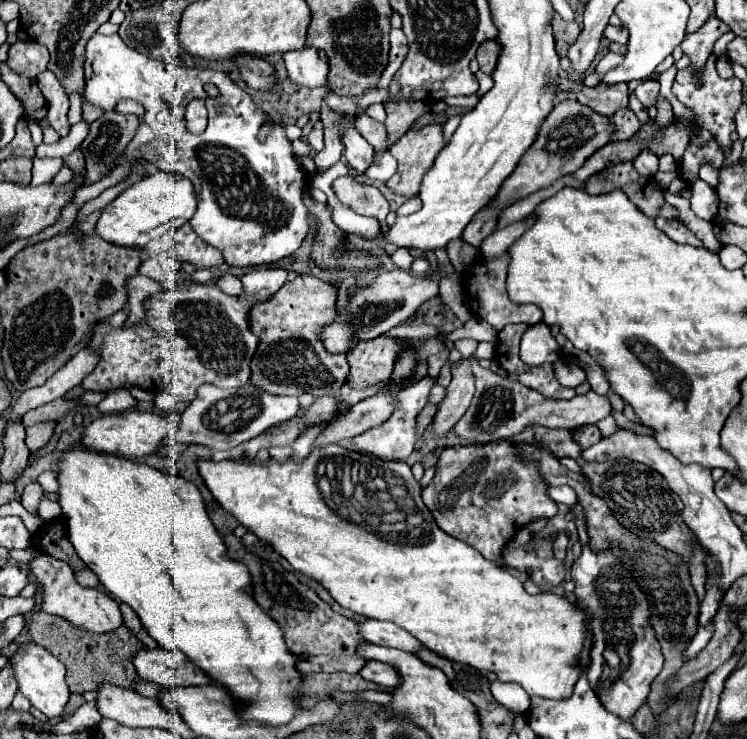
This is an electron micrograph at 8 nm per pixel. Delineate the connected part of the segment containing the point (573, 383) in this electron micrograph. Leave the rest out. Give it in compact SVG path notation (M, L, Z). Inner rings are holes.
M558 360L554 364L554 374L556 374L556 380L566 388L576 388L582 382L586 382L586 372L576 362Z

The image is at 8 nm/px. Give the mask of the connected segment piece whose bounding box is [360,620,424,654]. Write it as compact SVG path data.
M366 620L360 622L360 632L362 636L378 646L390 646L390 648L398 648L410 654L418 654L418 650L422 650L424 646L404 628L392 624L392 622L380 622L380 620Z

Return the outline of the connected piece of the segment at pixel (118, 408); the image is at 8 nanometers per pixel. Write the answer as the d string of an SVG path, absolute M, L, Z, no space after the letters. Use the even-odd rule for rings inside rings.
M114 390L110 394L106 394L106 398L98 404L100 412L104 412L104 414L106 412L124 412L134 406L136 406L136 400L130 394L122 396L122 392L114 392Z

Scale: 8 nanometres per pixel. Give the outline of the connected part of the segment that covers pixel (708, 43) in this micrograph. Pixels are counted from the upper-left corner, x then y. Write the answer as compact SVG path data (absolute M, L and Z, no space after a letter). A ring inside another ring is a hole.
M712 16L700 30L688 34L684 38L684 42L680 44L682 52L690 58L690 68L696 76L702 74L708 56L712 54L712 46L714 42L726 34L730 28L726 28L726 24L722 24L722 20L718 20L716 16Z

